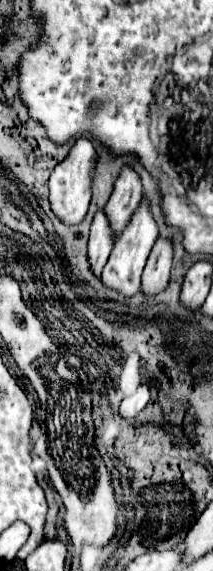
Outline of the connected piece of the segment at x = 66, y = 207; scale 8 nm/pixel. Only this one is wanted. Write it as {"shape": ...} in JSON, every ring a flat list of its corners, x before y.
{"shape":[[81,138,71,148,67,160,61,162,59,168,53,170,49,178,49,206,51,206,51,212,57,216,57,220,65,226,81,224,87,214,89,200,91,200,91,176,93,176,95,156,97,152,95,152,93,142,89,138]]}

